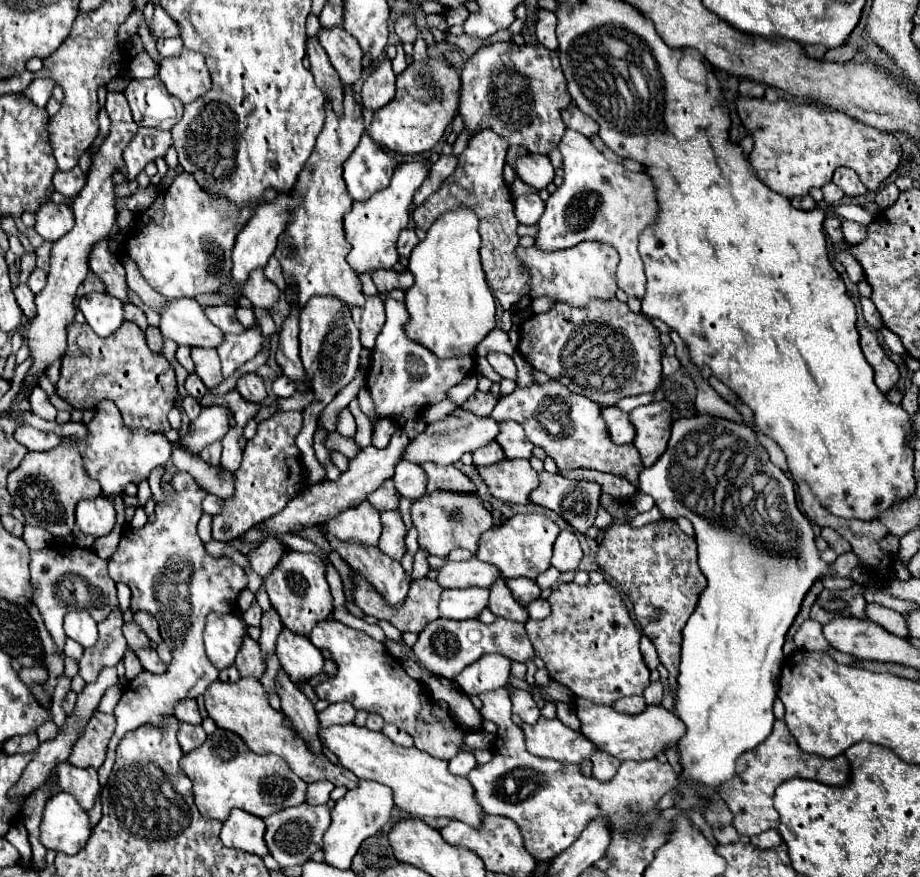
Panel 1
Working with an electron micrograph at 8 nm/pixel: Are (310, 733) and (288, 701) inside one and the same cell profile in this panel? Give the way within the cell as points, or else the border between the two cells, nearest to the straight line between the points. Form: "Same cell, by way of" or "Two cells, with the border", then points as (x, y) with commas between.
Same cell, by way of (299, 706)

